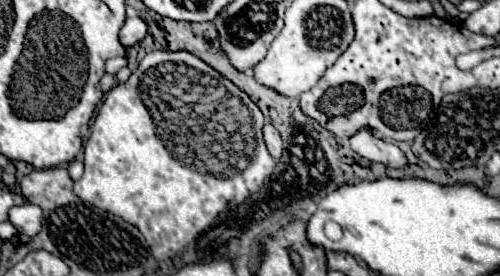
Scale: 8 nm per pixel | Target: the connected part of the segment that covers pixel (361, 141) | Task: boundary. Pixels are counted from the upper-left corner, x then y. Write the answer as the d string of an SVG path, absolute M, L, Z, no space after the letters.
M360 128L354 136L348 138L348 142L354 152L358 152L360 156L364 156L372 162L380 162L380 164L392 166L392 168L400 168L406 164L402 150L396 144L374 136L370 128Z

